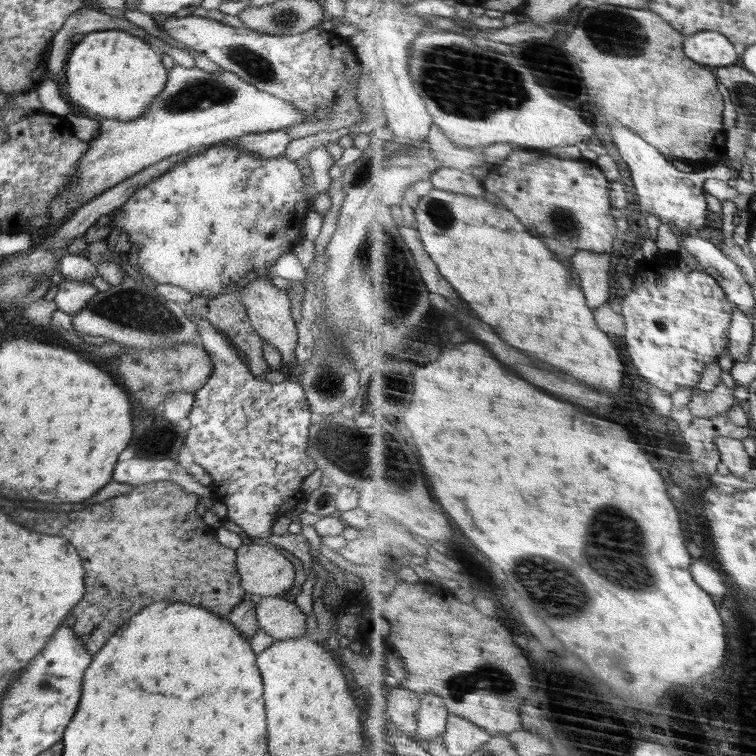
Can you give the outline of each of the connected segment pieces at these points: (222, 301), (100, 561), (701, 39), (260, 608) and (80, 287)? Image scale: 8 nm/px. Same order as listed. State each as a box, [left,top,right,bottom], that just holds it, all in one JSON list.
[[181,293,270,380],[10,480,246,654],[685,31,742,67],[255,595,307,642],[54,279,98,316]]

